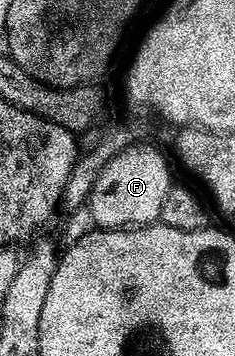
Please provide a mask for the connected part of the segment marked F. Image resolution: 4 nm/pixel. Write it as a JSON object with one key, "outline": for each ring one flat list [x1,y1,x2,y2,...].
{"outline":[[127,146,106,166,92,189,87,205,102,230,122,230,133,226,151,226,159,219,162,206,174,185,168,158,156,146]]}

